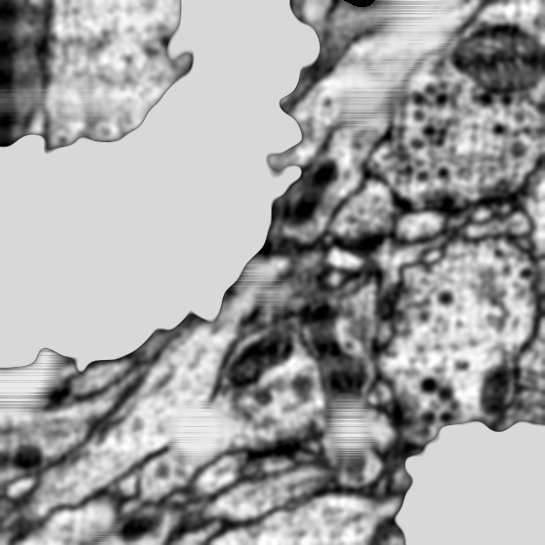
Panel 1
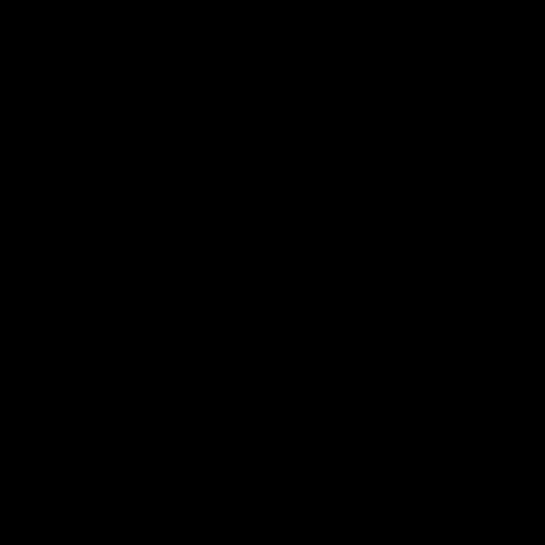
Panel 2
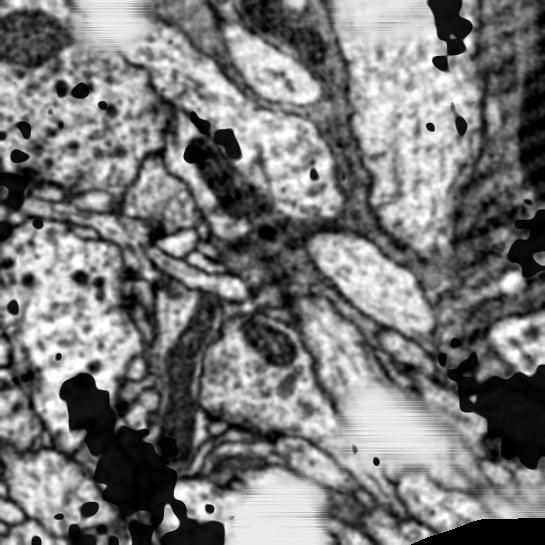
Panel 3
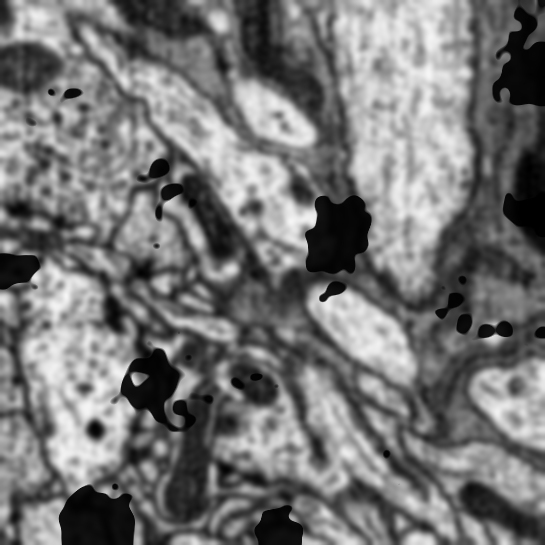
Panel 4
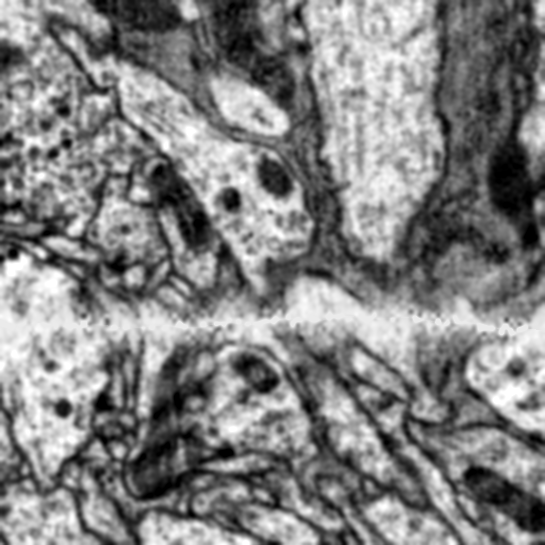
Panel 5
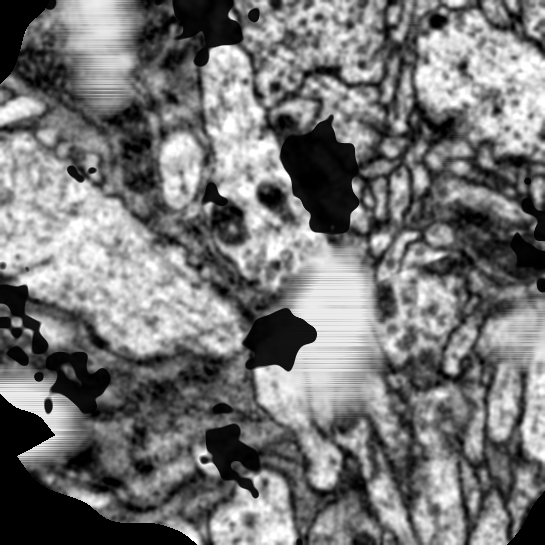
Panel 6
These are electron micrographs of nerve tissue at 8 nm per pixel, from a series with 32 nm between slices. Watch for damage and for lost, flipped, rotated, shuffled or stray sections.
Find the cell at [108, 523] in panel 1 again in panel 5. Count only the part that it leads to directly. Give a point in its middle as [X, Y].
[421, 539]

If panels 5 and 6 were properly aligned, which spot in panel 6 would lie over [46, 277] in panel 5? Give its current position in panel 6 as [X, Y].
[428, 72]

